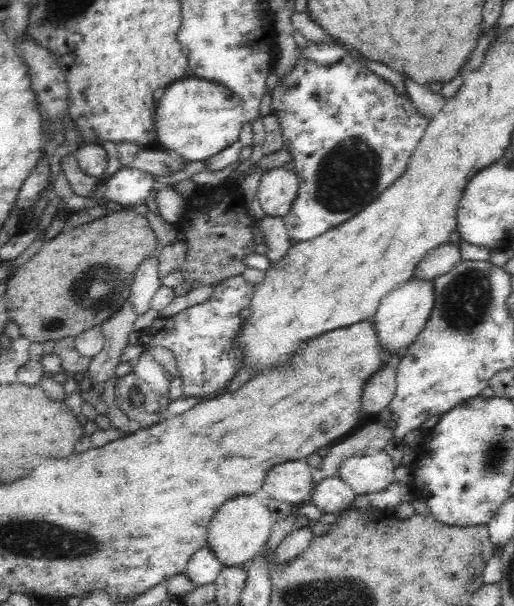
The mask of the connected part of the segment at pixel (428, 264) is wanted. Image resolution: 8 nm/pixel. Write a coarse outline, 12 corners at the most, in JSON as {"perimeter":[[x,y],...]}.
{"perimeter":[[460,244],[431,249],[412,278],[434,281],[462,261]]}

